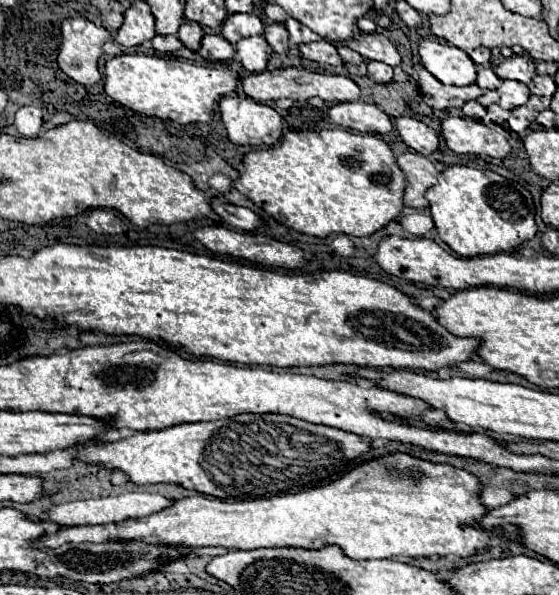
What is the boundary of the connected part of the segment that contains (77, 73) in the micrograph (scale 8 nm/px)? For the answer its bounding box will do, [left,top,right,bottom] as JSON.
[57,17,112,85]

